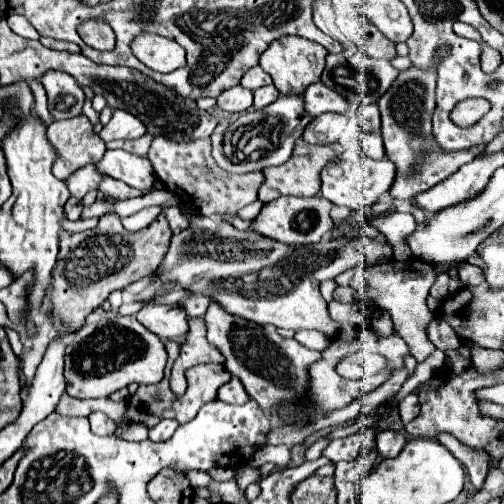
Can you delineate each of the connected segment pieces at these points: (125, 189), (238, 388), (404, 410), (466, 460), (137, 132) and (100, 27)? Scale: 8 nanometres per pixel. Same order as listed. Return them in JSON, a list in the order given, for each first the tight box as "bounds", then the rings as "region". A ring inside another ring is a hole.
[{"bounds":[99,178,153,200],"region":[[[103,178],[101,184],[99,184],[99,192],[101,192],[105,198],[119,198],[119,200],[143,196],[143,194],[147,194],[147,192],[151,192],[151,190],[153,190],[153,188],[137,192],[137,188],[129,188],[127,184],[121,184],[121,182],[113,180],[113,178]]]},{"bounds":[219,376,249,404],"region":[[[233,376],[227,384],[223,384],[219,388],[219,400],[227,402],[227,404],[245,404],[249,400],[249,394],[245,392],[241,380]]]},{"bounds":[399,392,419,424],"region":[[[411,392],[409,396],[405,396],[399,402],[399,416],[401,416],[403,424],[407,424],[409,420],[413,420],[413,418],[419,416],[419,398],[415,396],[415,392]]]},{"bounds":[437,434,489,488],"region":[[[449,434],[437,436],[437,442],[441,442],[467,468],[467,474],[469,474],[473,486],[481,488],[483,480],[489,472],[489,456],[477,448],[469,448],[469,446],[461,444],[455,436],[449,436]]]},{"bounds":[99,110,145,142],"region":[[[115,110],[113,118],[107,126],[103,126],[103,130],[99,132],[99,136],[105,142],[111,140],[133,140],[133,138],[141,138],[145,134],[145,124],[141,124],[141,120],[137,120],[133,114],[125,112],[125,110]]]},{"bounds":[79,22,115,50],"region":[[[83,22],[79,28],[79,36],[87,46],[93,46],[95,50],[115,48],[115,34],[107,22]]]}]

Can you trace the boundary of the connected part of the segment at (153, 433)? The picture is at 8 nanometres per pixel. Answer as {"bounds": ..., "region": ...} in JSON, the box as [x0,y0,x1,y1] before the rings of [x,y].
{"bounds":[149,420,177,442],"region":[[[161,420],[155,428],[149,430],[149,440],[151,442],[163,442],[167,438],[171,438],[171,434],[177,430],[177,420]]]}

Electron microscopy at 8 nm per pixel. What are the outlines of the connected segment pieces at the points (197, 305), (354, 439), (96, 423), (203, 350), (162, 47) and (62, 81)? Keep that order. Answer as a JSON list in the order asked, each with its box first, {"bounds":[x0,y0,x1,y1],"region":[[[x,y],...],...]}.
[{"bounds":[179,294,209,316],"region":[[[191,294],[189,298],[181,300],[179,306],[187,312],[187,316],[203,316],[209,306],[209,298],[203,294]]]},{"bounds":[323,428,375,464],"region":[[[365,428],[347,438],[331,440],[329,446],[323,450],[323,456],[329,458],[333,464],[337,464],[341,460],[353,460],[365,448],[373,448],[373,446],[375,446],[375,432],[373,432],[373,428]]]},{"bounds":[89,412,115,436],"region":[[[93,412],[89,416],[91,420],[91,432],[97,434],[97,436],[107,436],[107,434],[113,434],[115,432],[115,422],[107,416],[107,414],[101,414],[101,412]]]},{"bounds":[171,318,225,394],"region":[[[189,318],[189,332],[171,370],[171,390],[177,394],[177,382],[185,382],[185,370],[197,364],[225,364],[225,358],[205,336],[205,320]]]},{"bounds":[131,32,185,72],"region":[[[143,32],[131,44],[131,50],[137,60],[157,72],[173,72],[185,64],[185,50],[169,38]]]},{"bounds":[39,70,85,120],"region":[[[49,70],[39,80],[47,90],[49,112],[55,120],[73,118],[73,116],[81,114],[85,94],[83,94],[81,86],[73,80],[73,76],[65,74],[65,72]]]}]

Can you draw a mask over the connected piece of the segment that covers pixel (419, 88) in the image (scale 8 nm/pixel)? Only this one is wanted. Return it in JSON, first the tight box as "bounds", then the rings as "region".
{"bounds":[377,66,485,200],"region":[[[411,66],[409,70],[399,72],[389,92],[385,92],[385,96],[381,96],[381,100],[377,102],[381,112],[381,134],[383,134],[385,156],[397,168],[395,182],[389,194],[399,200],[411,200],[417,194],[433,188],[435,184],[449,178],[463,164],[471,162],[475,156],[479,156],[485,150],[485,146],[469,148],[465,152],[441,152],[441,148],[437,148],[437,142],[433,140],[433,134],[431,134],[431,114],[435,110],[435,76],[433,74],[435,74],[433,70],[425,72]]]}

